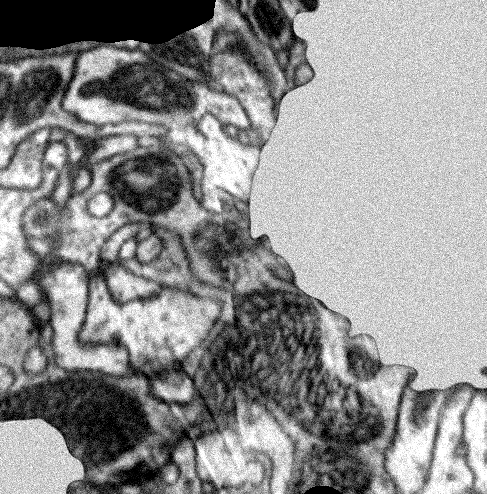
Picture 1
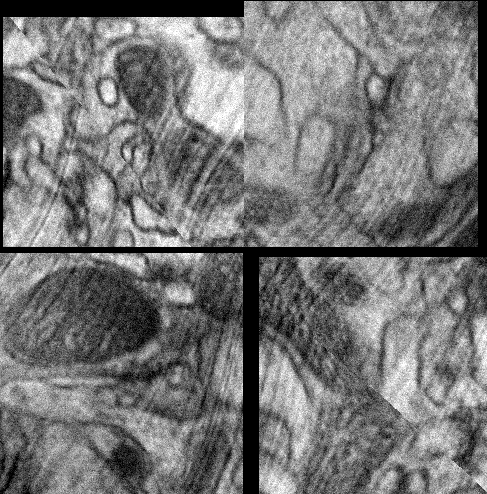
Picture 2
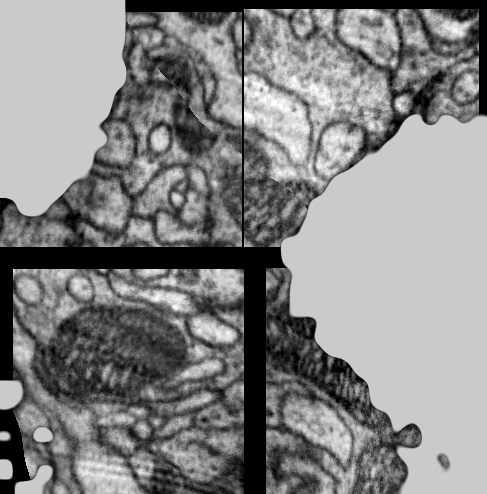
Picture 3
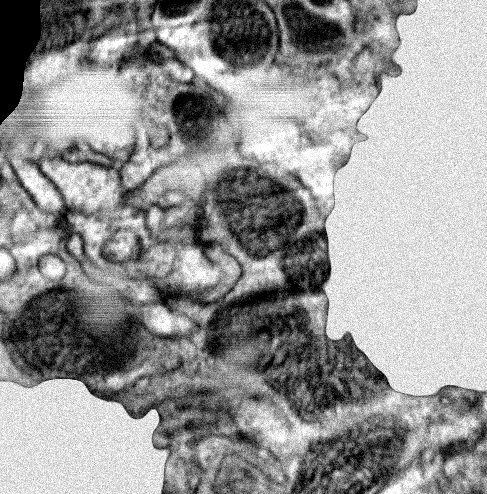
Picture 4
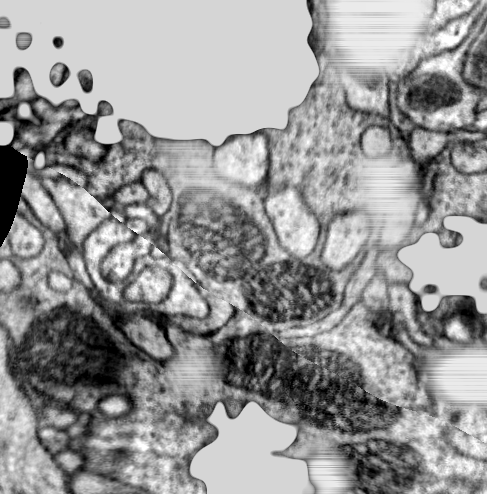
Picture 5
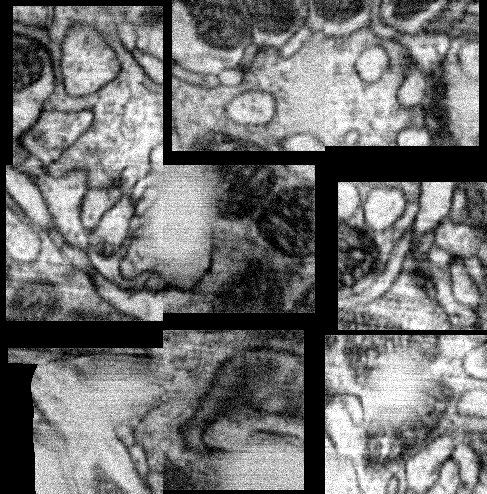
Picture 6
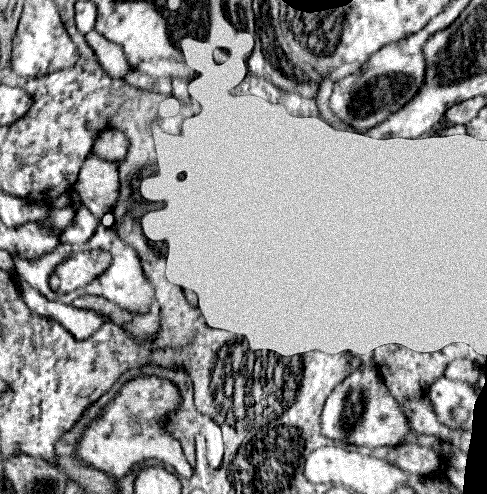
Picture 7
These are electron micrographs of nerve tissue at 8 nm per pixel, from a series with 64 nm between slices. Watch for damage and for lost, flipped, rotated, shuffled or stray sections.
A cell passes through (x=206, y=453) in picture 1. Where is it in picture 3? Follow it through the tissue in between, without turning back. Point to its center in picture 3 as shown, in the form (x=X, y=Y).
(x=319, y=425)

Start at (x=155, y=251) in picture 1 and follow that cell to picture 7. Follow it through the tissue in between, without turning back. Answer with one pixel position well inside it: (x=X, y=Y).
(x=78, y=233)

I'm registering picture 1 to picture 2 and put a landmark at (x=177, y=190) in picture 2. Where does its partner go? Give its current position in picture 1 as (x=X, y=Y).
(x=200, y=269)

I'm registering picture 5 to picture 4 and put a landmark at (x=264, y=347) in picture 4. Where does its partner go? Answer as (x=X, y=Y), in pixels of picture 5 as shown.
(x=260, y=376)

